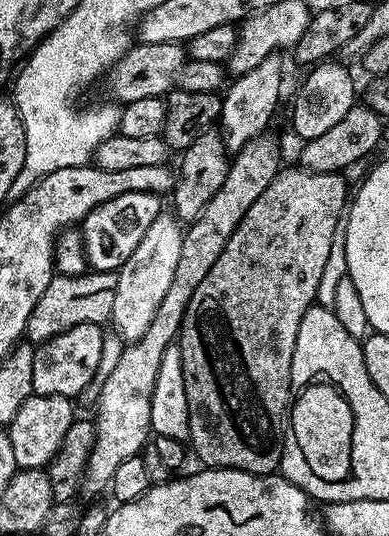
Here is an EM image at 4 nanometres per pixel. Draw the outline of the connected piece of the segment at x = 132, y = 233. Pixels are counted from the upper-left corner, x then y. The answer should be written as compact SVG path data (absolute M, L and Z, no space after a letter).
M123 193L123 197L115 197L103 205L99 205L83 221L83 234L85 237L85 252L89 258L90 268L94 272L98 271L115 271L121 270L122 265L129 260L135 253L139 243L143 241L143 235L147 229L151 229L151 223L163 213L162 196L152 195L151 193Z

